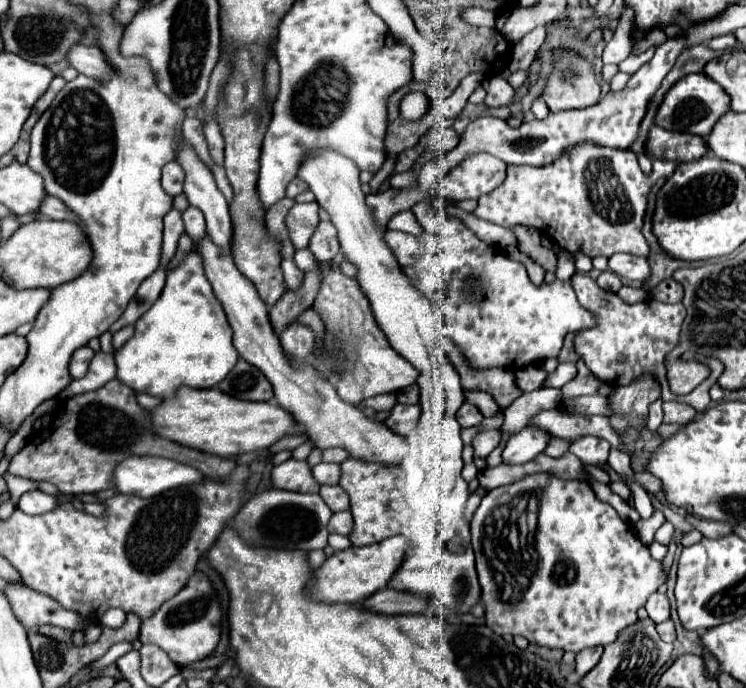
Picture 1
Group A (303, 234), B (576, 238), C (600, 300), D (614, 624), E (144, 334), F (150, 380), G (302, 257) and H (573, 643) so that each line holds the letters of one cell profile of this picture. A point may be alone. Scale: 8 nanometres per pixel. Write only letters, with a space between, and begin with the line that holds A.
A
B
C
D H
E F
G

